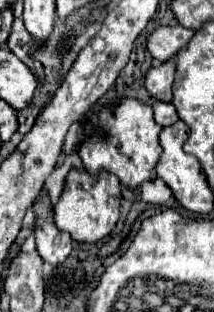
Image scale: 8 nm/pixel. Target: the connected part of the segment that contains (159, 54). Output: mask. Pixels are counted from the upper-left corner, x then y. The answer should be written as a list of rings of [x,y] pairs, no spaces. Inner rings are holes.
[[[179,24],[177,26],[159,26],[147,38],[147,50],[155,60],[167,62],[167,60],[175,58],[179,48],[183,48],[185,42],[191,40],[193,34],[195,34],[193,30],[183,28]]]

